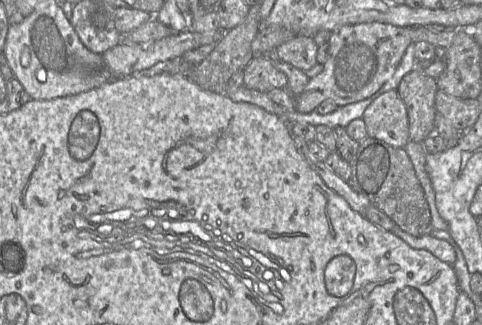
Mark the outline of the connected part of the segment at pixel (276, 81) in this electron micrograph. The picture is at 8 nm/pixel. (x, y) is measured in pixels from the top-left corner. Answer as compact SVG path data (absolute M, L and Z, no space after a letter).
M255 56L243 69L244 86L261 92L286 88L287 76L273 64L270 56Z

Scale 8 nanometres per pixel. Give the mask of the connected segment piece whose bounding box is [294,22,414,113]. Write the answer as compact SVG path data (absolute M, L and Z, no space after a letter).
M381 22L345 25L331 32L328 48L328 58L323 70L309 79L302 93L295 97L295 110L310 113L325 100L332 100L339 107L366 99L390 79L399 66L408 46L413 43L412 27L399 27Z

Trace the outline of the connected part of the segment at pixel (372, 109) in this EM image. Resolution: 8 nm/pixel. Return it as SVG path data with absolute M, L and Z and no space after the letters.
M389 90L374 99L362 119L369 137L398 148L405 148L410 141L407 108L396 90Z

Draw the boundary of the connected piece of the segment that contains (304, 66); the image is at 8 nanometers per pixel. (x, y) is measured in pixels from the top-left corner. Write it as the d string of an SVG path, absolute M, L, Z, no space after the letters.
M296 36L293 39L279 45L274 55L280 60L303 70L310 70L317 63L317 50L313 37Z

